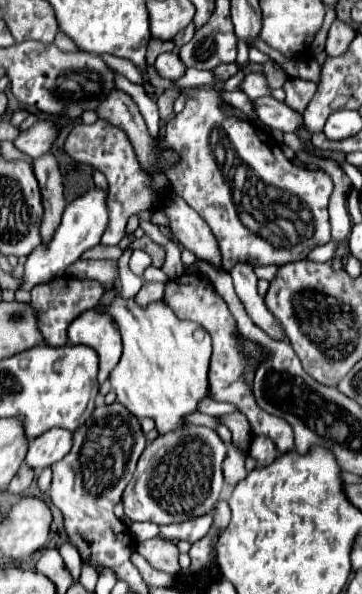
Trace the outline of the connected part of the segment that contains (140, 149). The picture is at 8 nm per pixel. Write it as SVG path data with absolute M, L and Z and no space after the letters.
M112 89L104 97L104 101L98 105L96 113L100 119L112 121L112 125L118 125L128 133L128 137L134 145L134 151L138 155L138 161L142 163L142 167L146 171L152 173L152 169L154 169L154 147L158 141L154 141L148 135L146 123L138 111L138 105L132 101L132 97L120 89Z

